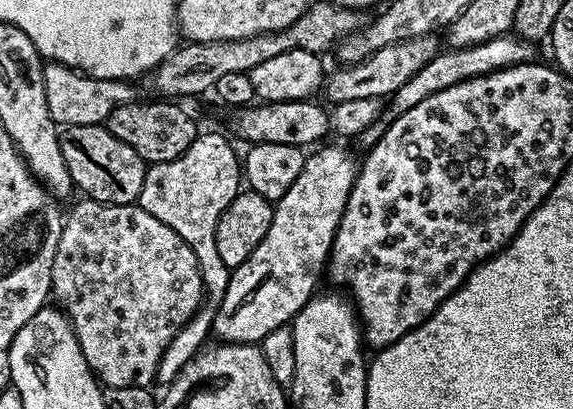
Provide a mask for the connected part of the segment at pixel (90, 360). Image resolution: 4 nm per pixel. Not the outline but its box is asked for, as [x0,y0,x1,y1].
[51,197,207,388]

